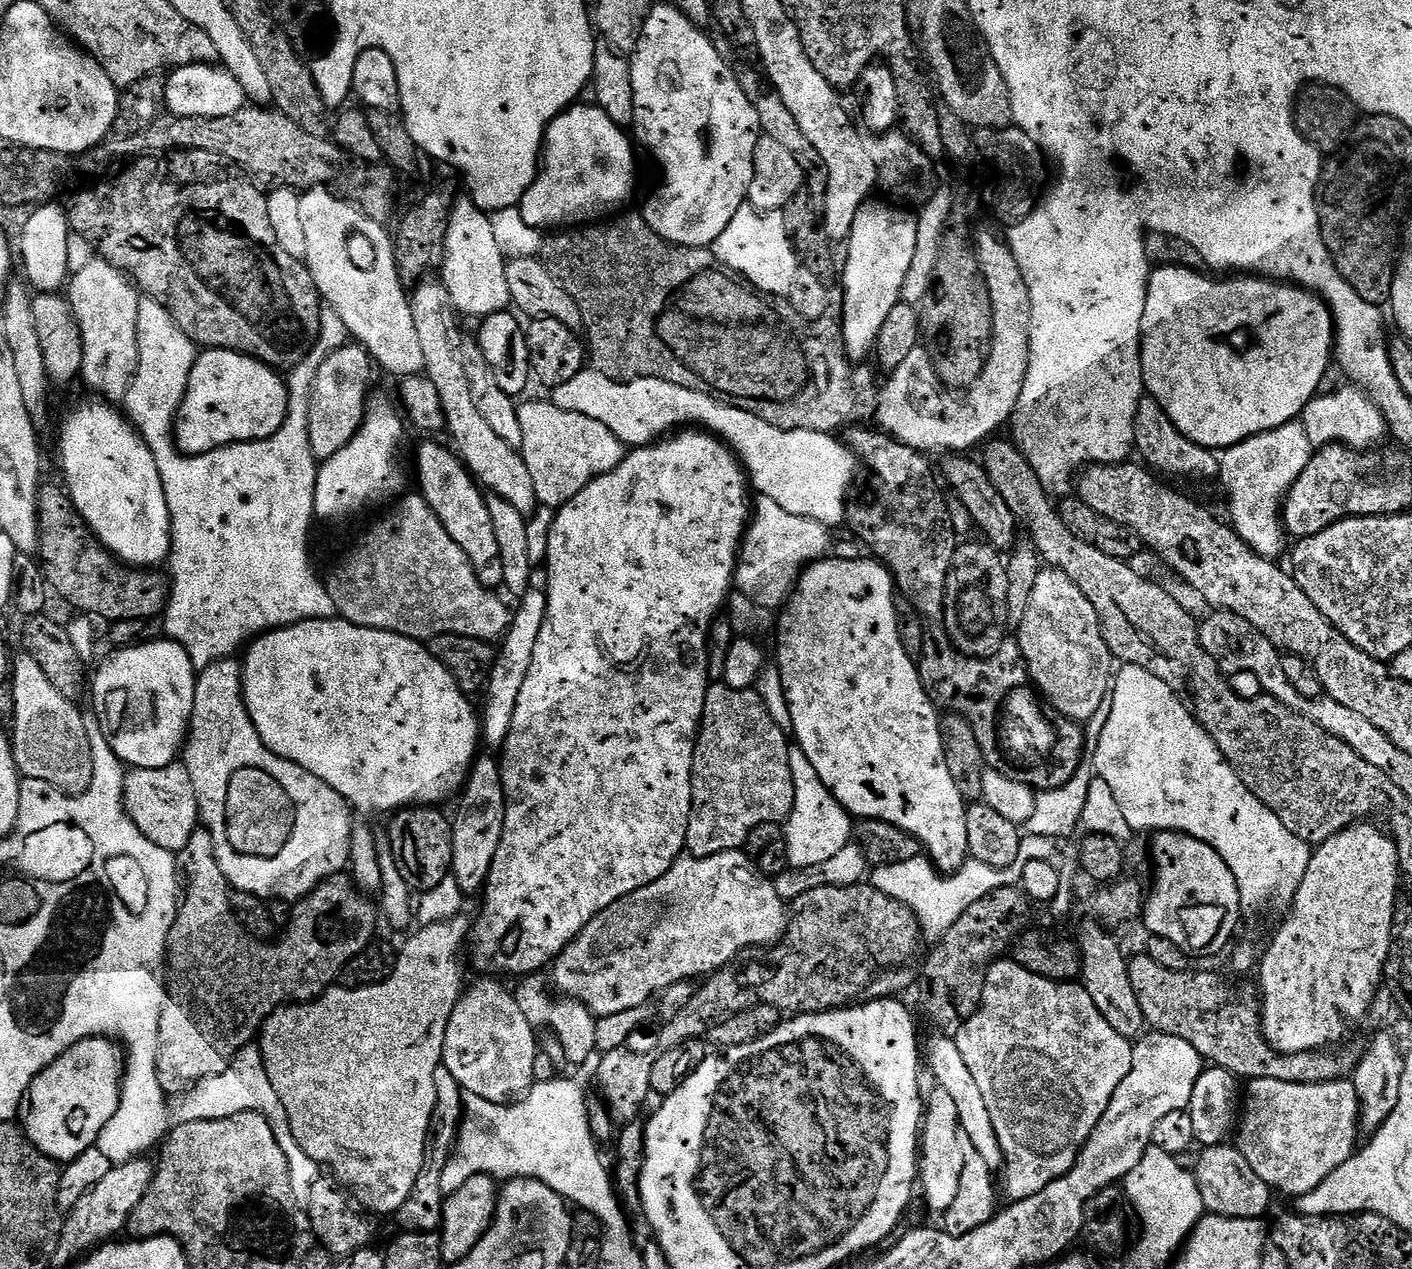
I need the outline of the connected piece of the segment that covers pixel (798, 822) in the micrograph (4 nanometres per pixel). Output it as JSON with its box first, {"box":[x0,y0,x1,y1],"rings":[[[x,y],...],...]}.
{"box":[783,742,854,868],"rings":[[[792,742],[788,745],[790,754],[790,774],[794,778],[794,806],[783,825],[788,846],[788,863],[793,868],[819,866],[829,858],[834,858],[838,850],[842,850],[853,839],[854,820],[848,811],[840,805],[838,798],[830,794],[826,782],[818,778],[818,770],[802,754],[799,744]]]}

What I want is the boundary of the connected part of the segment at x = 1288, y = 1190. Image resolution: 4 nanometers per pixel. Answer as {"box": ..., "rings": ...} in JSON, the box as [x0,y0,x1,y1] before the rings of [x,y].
{"box":[1234,1078,1360,1198],"rings":[[[1274,1078],[1249,1080],[1242,1108],[1238,1131],[1234,1136],[1235,1147],[1240,1149],[1242,1158],[1250,1162],[1254,1174],[1258,1174],[1262,1182],[1266,1182],[1277,1193],[1285,1192],[1289,1198],[1301,1196],[1317,1188],[1357,1151],[1360,1103],[1351,1079],[1331,1080],[1325,1084],[1295,1084],[1278,1082]]]}

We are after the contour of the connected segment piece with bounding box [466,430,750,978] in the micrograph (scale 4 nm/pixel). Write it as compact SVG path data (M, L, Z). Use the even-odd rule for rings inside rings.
M684 430L663 442L649 444L643 448L632 448L625 455L624 460L617 468L592 480L586 485L570 503L563 504L555 513L552 520L552 529L548 532L548 605L546 606L546 622L542 622L542 631L538 633L538 643L534 646L534 662L530 662L530 674L526 674L526 682L522 686L522 694L518 694L518 706L514 710L514 722L510 726L510 734L506 738L498 761L501 772L502 786L505 788L506 820L502 830L502 842L498 842L498 854L494 858L494 866L490 866L488 882L484 886L484 905L480 908L480 917L473 919L470 924L470 939L466 945L467 955L472 955L472 964L480 971L496 978L499 972L509 972L515 978L523 978L532 973L539 973L553 963L561 951L596 915L606 910L608 906L628 894L633 894L640 887L649 886L658 878L662 878L672 864L685 851L684 839L688 829L688 819L692 809L692 759L696 749L696 737L700 730L700 719L704 716L704 703L708 693L708 631L712 628L713 620L721 615L722 609L727 605L730 593L734 588L736 566L740 555L740 545L744 533L750 523L750 481L740 463L736 453L718 436L711 435L703 430Z

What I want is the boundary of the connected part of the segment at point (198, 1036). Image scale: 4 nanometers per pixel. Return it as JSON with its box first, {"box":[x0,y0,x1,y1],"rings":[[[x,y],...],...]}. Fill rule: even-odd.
{"box":[156,826,378,1093],"rings":[[[200,826],[194,834],[190,834],[190,842],[178,853],[178,872],[182,877],[182,899],[179,901],[176,910],[176,921],[170,930],[168,939],[168,950],[166,953],[166,983],[168,985],[168,1000],[164,1004],[164,1014],[160,1023],[160,1053],[156,1069],[160,1072],[160,1081],[164,1087],[165,1093],[172,1092],[183,1093],[191,1089],[202,1080],[208,1080],[212,1076],[220,1076],[231,1065],[236,1055],[242,1049],[249,1047],[259,1037],[260,1030],[264,1023],[279,1010],[285,1006],[294,1004],[306,1004],[310,1000],[315,1000],[317,996],[324,995],[329,988],[337,983],[338,977],[343,973],[344,968],[362,950],[366,950],[377,939],[376,936],[376,916],[378,920],[378,908],[375,903],[372,904],[367,895],[354,883],[351,875],[337,874],[323,880],[309,896],[295,901],[292,917],[288,920],[288,929],[275,942],[265,942],[256,939],[246,931],[238,922],[238,918],[232,912],[232,901],[230,899],[230,885],[226,874],[222,874],[222,866],[218,866],[218,858],[214,850],[214,838],[209,829]]]}

